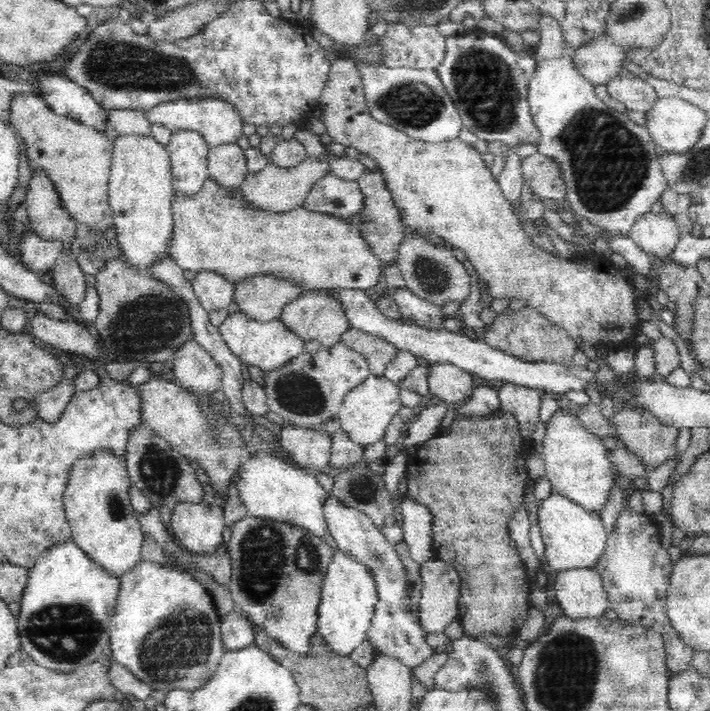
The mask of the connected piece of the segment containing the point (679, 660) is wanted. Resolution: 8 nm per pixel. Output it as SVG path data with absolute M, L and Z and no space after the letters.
M624 490L622 508L612 524L607 536L604 554L596 560L595 569L600 573L608 606L613 608L621 619L644 625L657 630L663 636L669 672L676 672L685 667L694 650L681 641L679 635L669 624L665 611L665 588L672 558L666 548L662 547L662 527L658 518L651 514L638 512L630 506L630 494Z

